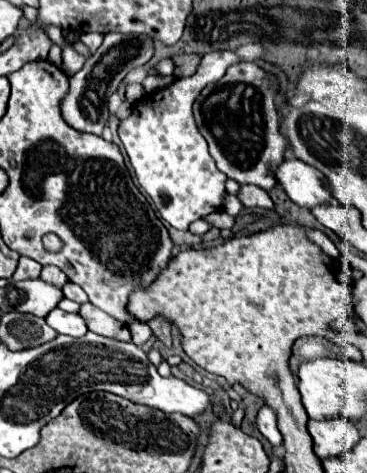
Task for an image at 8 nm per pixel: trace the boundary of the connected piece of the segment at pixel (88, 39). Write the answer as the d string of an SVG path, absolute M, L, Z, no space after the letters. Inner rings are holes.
M82 33L82 35L80 35L80 41L90 49L90 53L94 53L94 51L100 47L102 37L104 37L104 35L100 35L100 33Z

